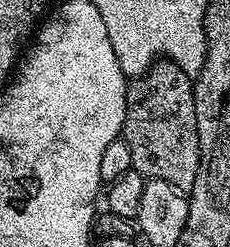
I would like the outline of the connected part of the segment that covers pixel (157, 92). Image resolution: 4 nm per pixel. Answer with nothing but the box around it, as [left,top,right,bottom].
[123,61,199,191]

